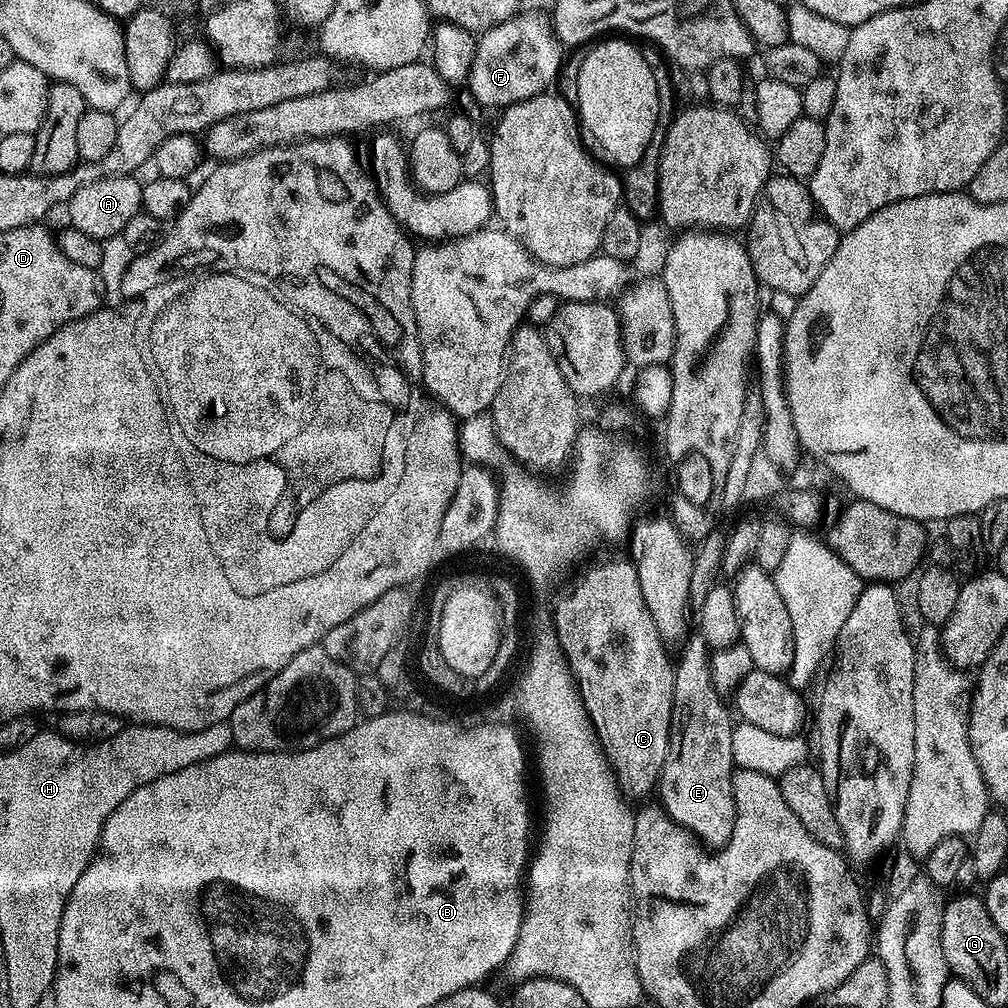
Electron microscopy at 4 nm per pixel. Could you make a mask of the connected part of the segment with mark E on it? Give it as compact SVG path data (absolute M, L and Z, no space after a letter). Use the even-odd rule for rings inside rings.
M696 630L683 641L683 644L684 649L681 650L680 657L675 657L674 660L676 681L672 687L672 733L668 743L668 757L658 785L658 797L660 796L661 800L659 803L667 812L668 817L674 823L693 832L705 849L719 850L734 834L736 821L736 803L732 785L734 765L732 763L735 760L737 763L738 748L736 752L736 744L732 741L733 713L730 708L730 713L728 713L728 708L724 705L725 697L712 681L712 652L706 638L699 630Z

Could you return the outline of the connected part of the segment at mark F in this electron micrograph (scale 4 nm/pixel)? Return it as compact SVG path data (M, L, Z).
M521 11L506 22L494 26L489 32L483 33L476 41L472 68L468 72L466 86L472 91L472 96L484 108L503 110L512 104L529 100L535 96L547 93L552 79L560 72L560 51L562 45L552 33L552 21L540 12Z

